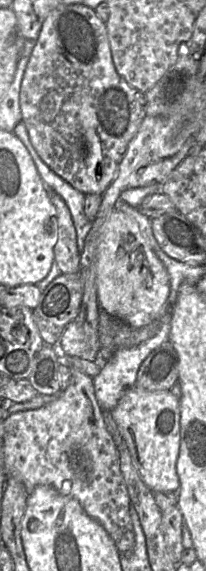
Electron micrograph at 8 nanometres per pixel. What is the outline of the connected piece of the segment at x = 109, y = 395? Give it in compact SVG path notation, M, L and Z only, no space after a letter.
M171 312L161 317L161 328L156 335L132 347L117 349L103 364L100 373L93 377L96 399L103 411L111 411L119 399L135 386L138 370L147 356L169 340Z

